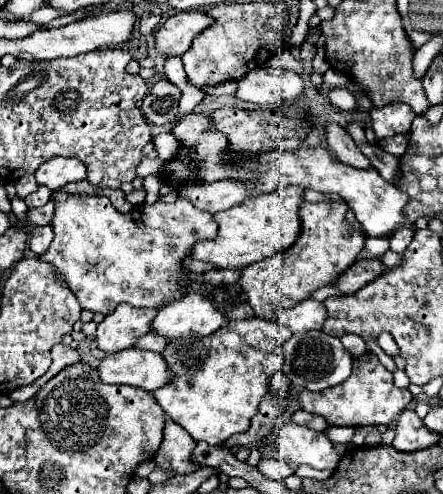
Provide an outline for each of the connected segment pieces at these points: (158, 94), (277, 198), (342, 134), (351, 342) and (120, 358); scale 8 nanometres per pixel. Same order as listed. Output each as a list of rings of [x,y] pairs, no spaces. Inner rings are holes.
[[[158,80],[142,100],[142,114],[156,126],[174,124],[178,118],[178,100],[180,90],[170,80]]]
[[[286,186],[286,188],[276,188],[274,192],[270,194],[262,194],[262,196],[252,196],[248,198],[248,204],[236,204],[232,206],[230,210],[226,212],[218,212],[214,218],[220,218],[218,222],[218,236],[214,240],[202,240],[202,242],[196,242],[194,244],[194,252],[192,252],[192,258],[196,260],[212,260],[212,264],[216,268],[244,268],[252,262],[258,262],[266,256],[272,256],[272,254],[278,254],[278,252],[286,252],[300,236],[300,230],[302,230],[302,222],[300,222],[300,216],[298,216],[298,210],[304,202],[304,188],[300,186]]]
[[[336,124],[326,126],[326,140],[328,140],[328,148],[336,154],[336,158],[342,164],[354,164],[356,168],[370,166],[368,158],[360,152],[360,148],[354,144],[352,136],[344,128],[340,128]]]
[[[344,334],[342,338],[342,344],[344,344],[344,348],[356,358],[356,356],[362,356],[364,352],[366,352],[366,342],[362,340],[362,338],[356,338],[356,334],[352,336],[352,334]]]
[[[122,350],[122,354],[108,354],[98,366],[100,380],[106,384],[128,384],[154,392],[174,380],[166,360],[150,350]]]

